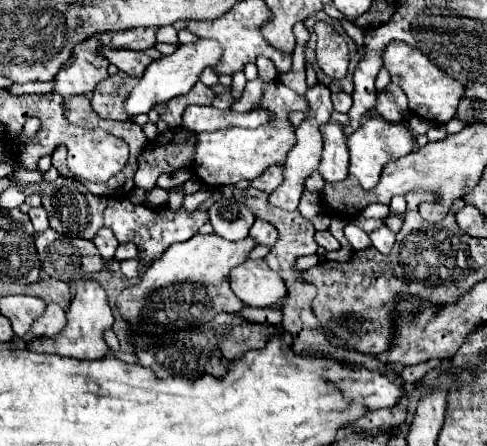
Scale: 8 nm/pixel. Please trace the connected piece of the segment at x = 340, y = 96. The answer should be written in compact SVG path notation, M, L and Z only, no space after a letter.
M344 92L332 93L331 100L334 109L340 113L348 113L353 104L352 96Z

